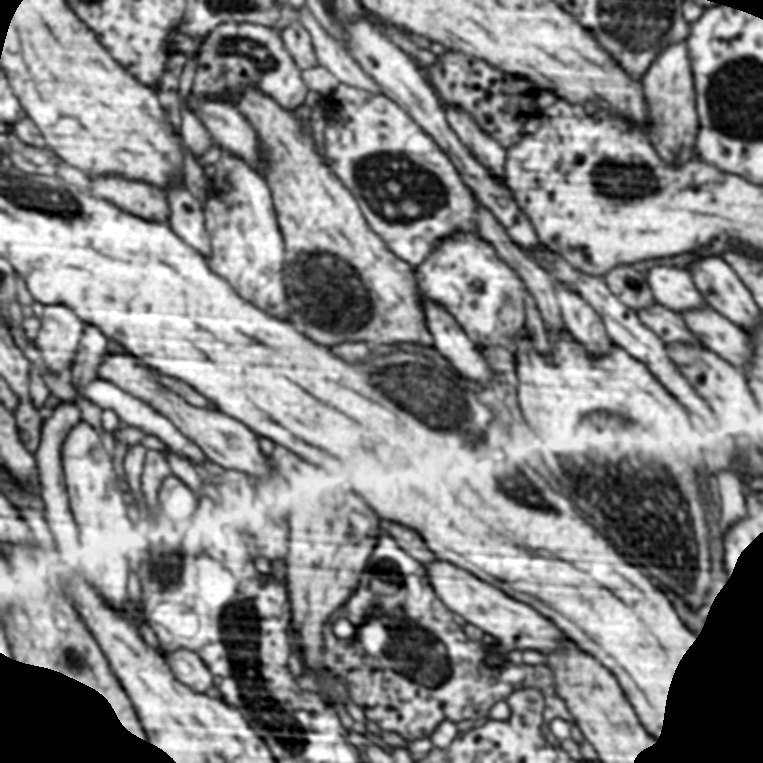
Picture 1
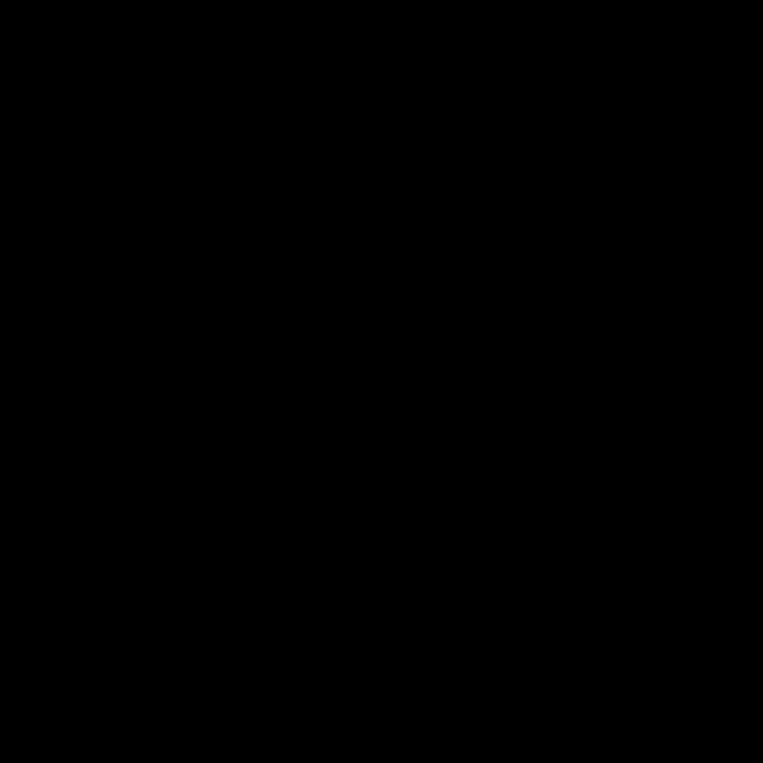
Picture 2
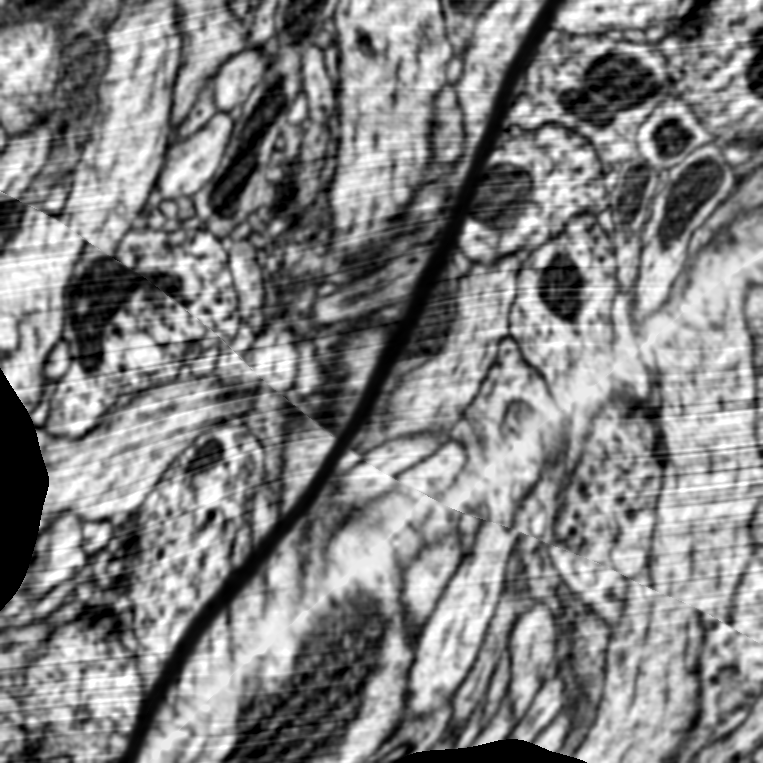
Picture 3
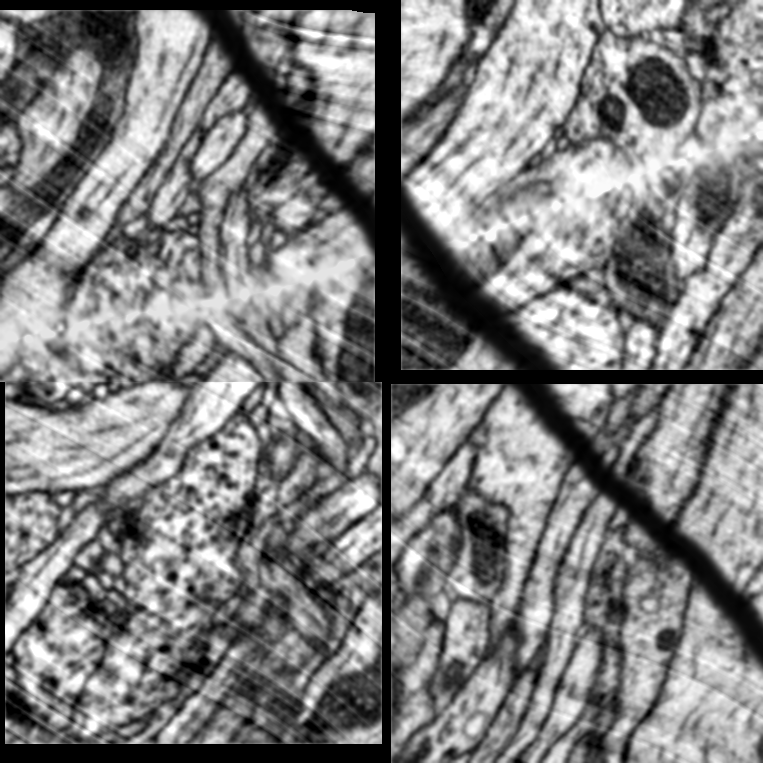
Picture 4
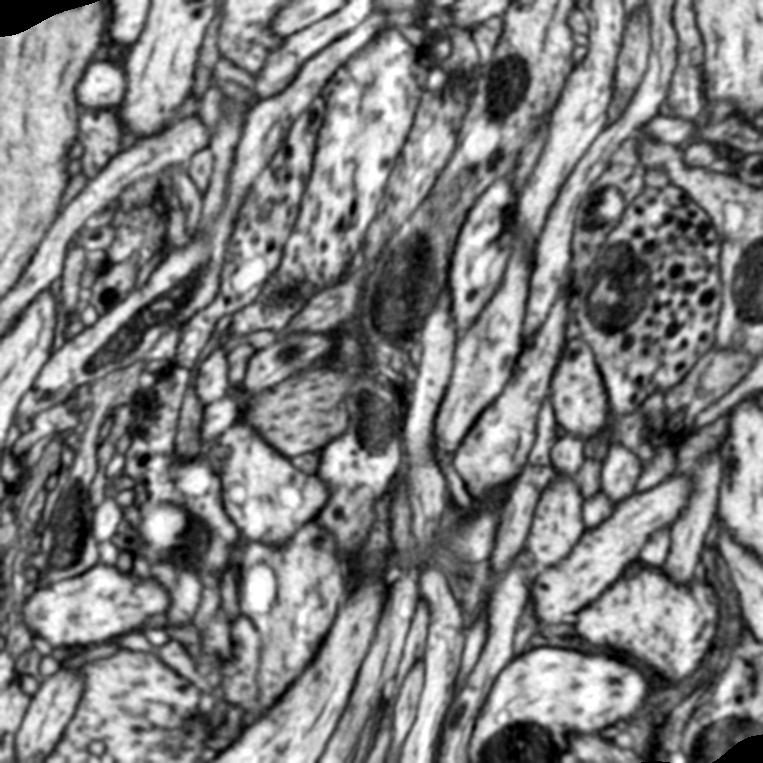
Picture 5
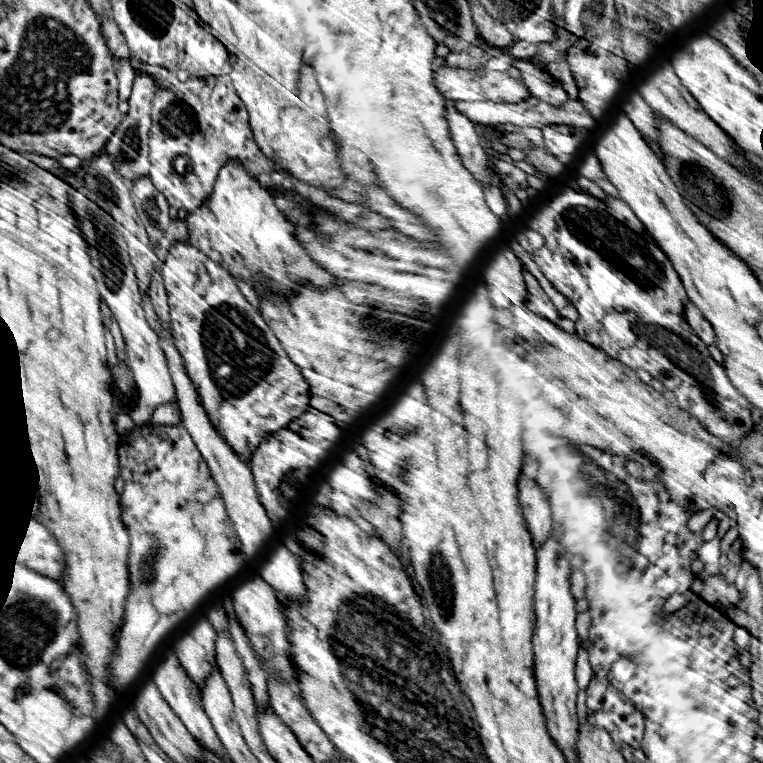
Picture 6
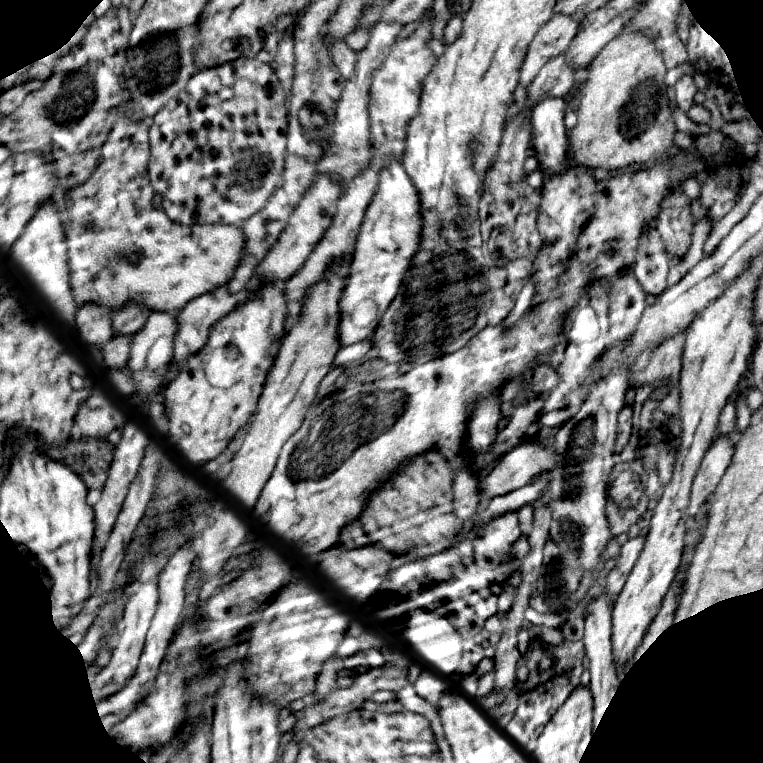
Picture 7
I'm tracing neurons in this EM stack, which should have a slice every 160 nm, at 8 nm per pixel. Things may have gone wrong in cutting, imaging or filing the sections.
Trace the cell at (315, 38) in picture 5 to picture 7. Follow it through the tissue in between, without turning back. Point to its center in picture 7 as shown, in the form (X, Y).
(651, 263)

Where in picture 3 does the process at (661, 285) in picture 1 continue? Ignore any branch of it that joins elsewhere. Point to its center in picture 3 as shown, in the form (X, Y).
(533, 642)

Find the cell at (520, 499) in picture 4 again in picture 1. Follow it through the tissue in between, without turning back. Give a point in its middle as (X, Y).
(463, 273)

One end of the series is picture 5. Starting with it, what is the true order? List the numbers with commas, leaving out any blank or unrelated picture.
5, 7, 1, 6, 3, 4

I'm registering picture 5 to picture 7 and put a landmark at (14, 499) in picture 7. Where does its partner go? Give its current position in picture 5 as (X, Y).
(571, 718)

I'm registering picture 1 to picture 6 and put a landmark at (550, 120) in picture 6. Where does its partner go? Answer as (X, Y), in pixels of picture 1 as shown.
(72, 434)

